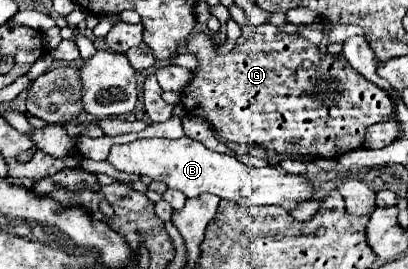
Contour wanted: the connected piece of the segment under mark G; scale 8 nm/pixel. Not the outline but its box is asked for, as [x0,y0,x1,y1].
[182,24,392,158]

